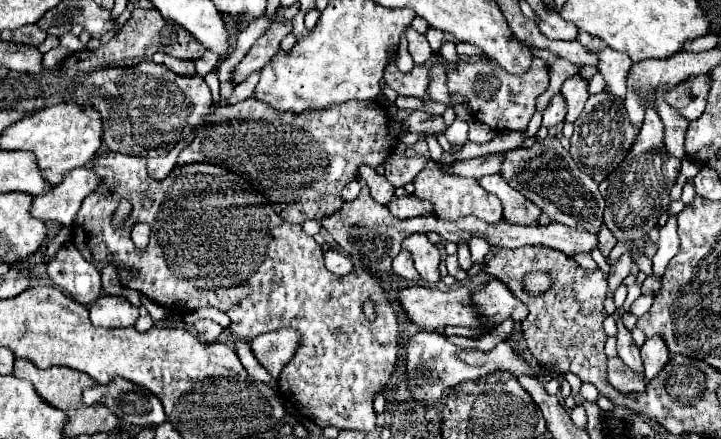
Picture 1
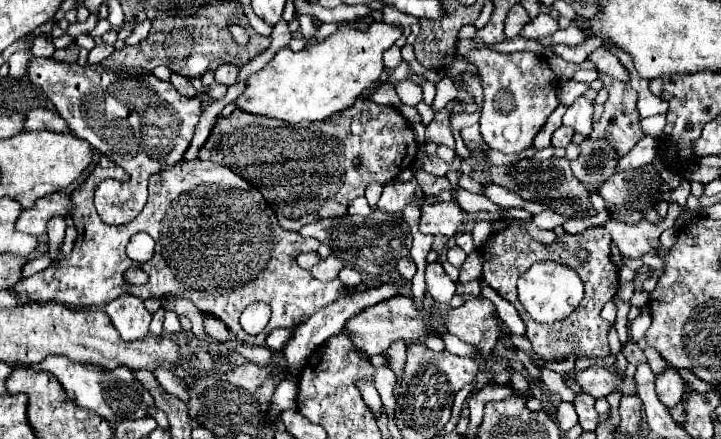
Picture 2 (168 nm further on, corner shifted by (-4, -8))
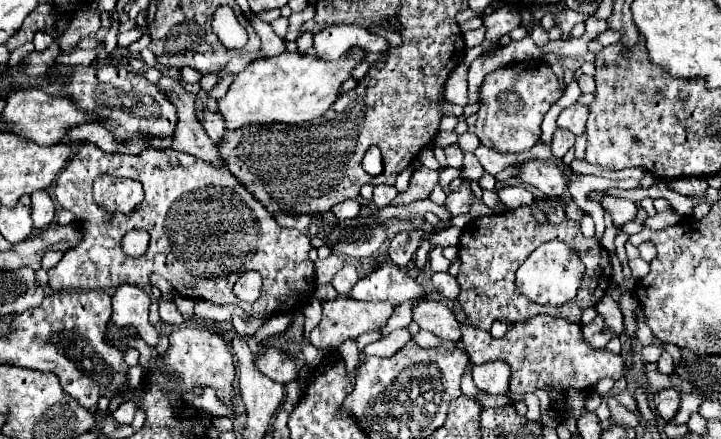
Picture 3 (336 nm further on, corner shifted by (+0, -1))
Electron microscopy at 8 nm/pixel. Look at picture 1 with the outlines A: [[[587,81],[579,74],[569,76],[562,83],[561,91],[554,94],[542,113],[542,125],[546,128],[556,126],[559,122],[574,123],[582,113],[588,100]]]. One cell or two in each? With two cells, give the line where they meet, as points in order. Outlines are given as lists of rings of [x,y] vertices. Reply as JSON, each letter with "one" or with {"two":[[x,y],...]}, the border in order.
{"A":{"two":[[561,91],[566,105],[565,120]]}}

